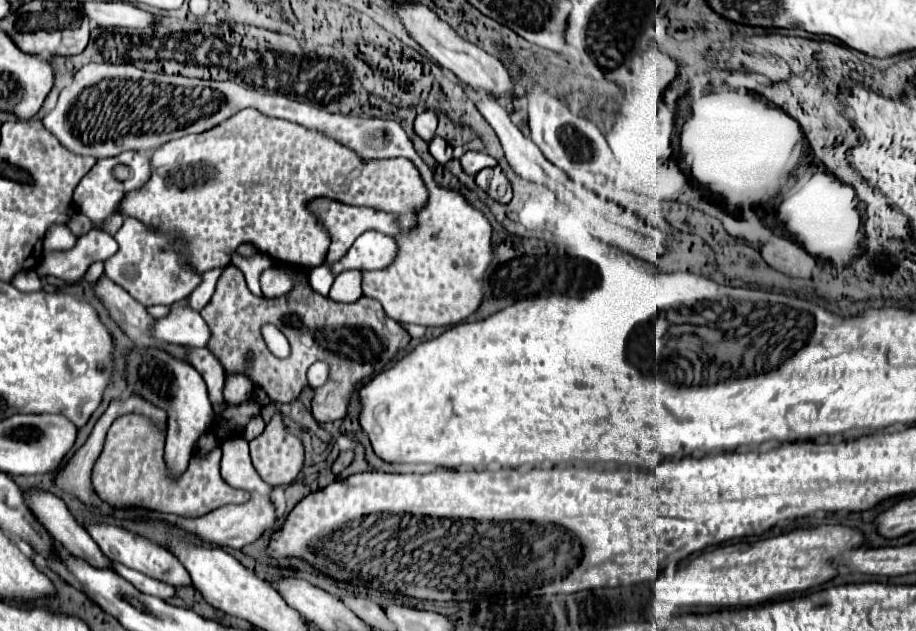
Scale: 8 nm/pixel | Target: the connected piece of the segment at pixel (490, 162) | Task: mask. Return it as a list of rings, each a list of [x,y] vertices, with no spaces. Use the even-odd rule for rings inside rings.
[[[467,151],[459,161],[461,161],[461,167],[467,175],[477,175],[481,169],[497,165],[497,161],[483,151]]]

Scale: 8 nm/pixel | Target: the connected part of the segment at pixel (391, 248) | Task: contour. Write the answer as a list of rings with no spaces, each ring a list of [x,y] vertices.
[[[369,229],[357,237],[349,253],[339,263],[333,263],[329,267],[335,275],[345,269],[359,269],[359,271],[385,269],[393,261],[395,249],[397,243],[391,237]]]

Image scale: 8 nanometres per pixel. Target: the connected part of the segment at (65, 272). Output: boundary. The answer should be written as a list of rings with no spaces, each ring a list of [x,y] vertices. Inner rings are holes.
[[[89,231],[77,237],[73,249],[67,251],[45,251],[39,265],[35,267],[39,277],[59,277],[67,283],[79,281],[87,267],[95,261],[107,261],[119,249],[117,241],[105,231]]]

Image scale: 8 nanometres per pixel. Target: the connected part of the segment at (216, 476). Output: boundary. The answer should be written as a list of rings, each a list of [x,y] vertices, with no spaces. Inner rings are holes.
[[[123,415],[113,421],[107,431],[105,445],[91,471],[91,485],[95,493],[115,509],[139,507],[159,513],[173,513],[179,517],[199,517],[227,503],[245,503],[249,493],[227,485],[219,473],[221,447],[213,449],[203,459],[191,459],[187,471],[171,481],[163,461],[165,431],[159,431],[147,417]]]

